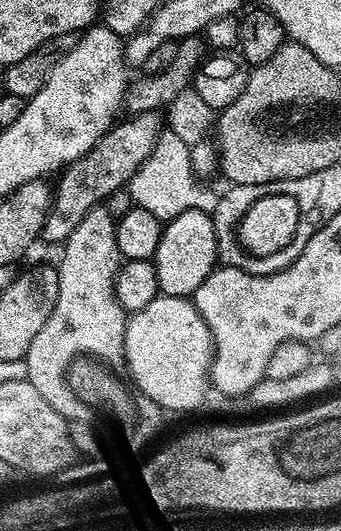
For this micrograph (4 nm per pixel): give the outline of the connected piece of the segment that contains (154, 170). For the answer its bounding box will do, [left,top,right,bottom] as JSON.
[128,129,220,222]

